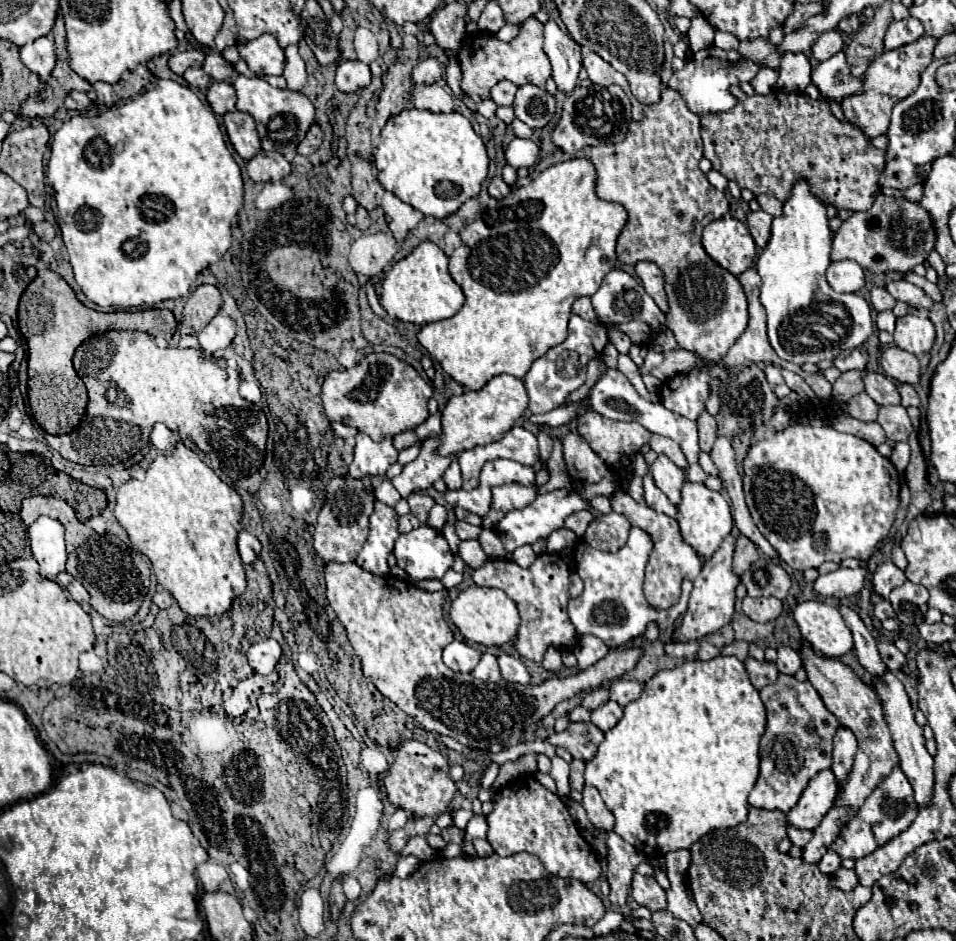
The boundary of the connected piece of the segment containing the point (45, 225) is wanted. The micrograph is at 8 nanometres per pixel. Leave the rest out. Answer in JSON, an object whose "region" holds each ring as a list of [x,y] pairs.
{"region":[[[40,221],[40,223],[36,223],[32,229],[34,229],[34,233],[36,233],[42,241],[46,241],[46,243],[50,243],[50,241],[54,239],[54,235],[56,235],[54,227],[52,227],[48,221]]]}

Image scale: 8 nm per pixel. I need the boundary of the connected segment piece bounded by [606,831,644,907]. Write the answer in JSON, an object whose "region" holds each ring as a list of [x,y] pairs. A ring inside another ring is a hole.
{"region":[[[614,831],[608,833],[606,845],[610,849],[608,853],[608,871],[606,879],[610,883],[610,903],[616,907],[622,907],[626,903],[626,895],[630,889],[630,881],[634,875],[634,867],[644,861],[644,853],[638,853],[630,843],[622,841]]]}

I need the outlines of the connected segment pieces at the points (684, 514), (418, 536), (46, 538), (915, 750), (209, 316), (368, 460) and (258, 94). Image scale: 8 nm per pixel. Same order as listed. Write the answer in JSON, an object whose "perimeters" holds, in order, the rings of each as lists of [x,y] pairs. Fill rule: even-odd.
{"perimeters":[[[[684,481],[682,503],[678,505],[676,521],[680,523],[680,531],[686,543],[690,543],[698,555],[706,555],[706,557],[718,551],[720,543],[734,527],[730,501],[720,491],[712,491],[704,483],[692,483],[692,481]]],[[[428,525],[400,535],[394,545],[394,555],[398,567],[408,573],[412,583],[420,579],[442,579],[454,561],[454,553],[442,531]]],[[[38,517],[28,527],[28,539],[33,558],[40,565],[40,575],[46,579],[56,579],[66,565],[64,529],[62,523],[52,517]]],[[[886,669],[882,675],[872,677],[872,687],[874,687],[874,691],[882,703],[884,719],[888,723],[892,743],[894,743],[894,749],[896,749],[898,759],[900,759],[900,767],[906,773],[906,777],[908,777],[908,781],[916,793],[916,803],[918,803],[918,807],[926,807],[930,803],[930,797],[934,791],[934,759],[924,747],[922,727],[914,721],[914,709],[912,709],[910,699],[904,691],[904,685],[890,669]]],[[[200,285],[184,305],[180,333],[196,335],[200,333],[220,311],[222,295],[214,285]]],[[[364,433],[356,435],[356,445],[354,445],[354,459],[348,467],[352,477],[362,477],[366,481],[366,489],[374,489],[374,475],[384,477],[386,469],[396,463],[398,451],[392,445],[392,439],[384,441],[370,441]],[[372,475],[372,477],[366,477]]],[[[238,75],[232,83],[238,95],[236,109],[254,117],[256,131],[262,141],[262,151],[278,151],[280,155],[292,155],[298,143],[304,139],[306,131],[314,123],[314,105],[310,99],[298,91],[290,89],[274,89],[260,77],[244,77]]]]}

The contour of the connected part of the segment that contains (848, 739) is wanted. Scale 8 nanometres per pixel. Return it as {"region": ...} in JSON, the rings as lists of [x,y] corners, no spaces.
{"region":[[[838,727],[834,735],[834,763],[832,763],[832,773],[836,779],[846,779],[846,769],[852,769],[854,757],[858,751],[858,741],[852,729],[848,727]]]}

